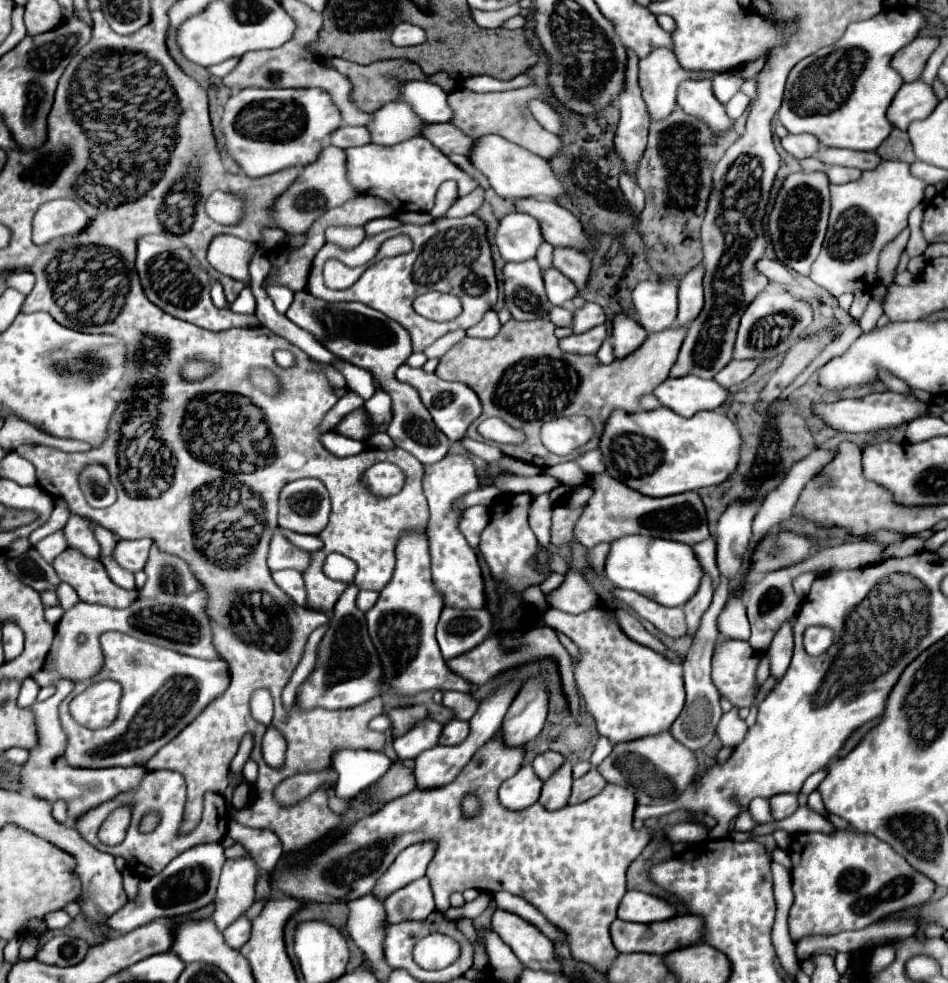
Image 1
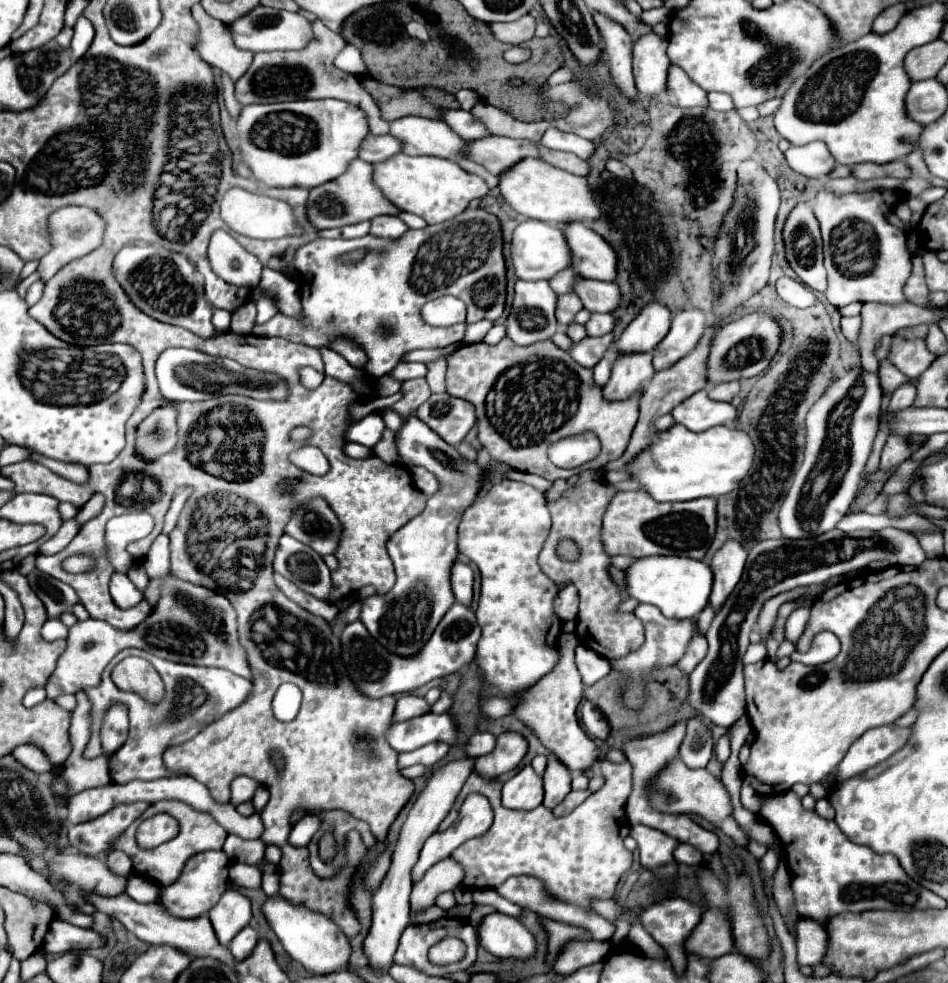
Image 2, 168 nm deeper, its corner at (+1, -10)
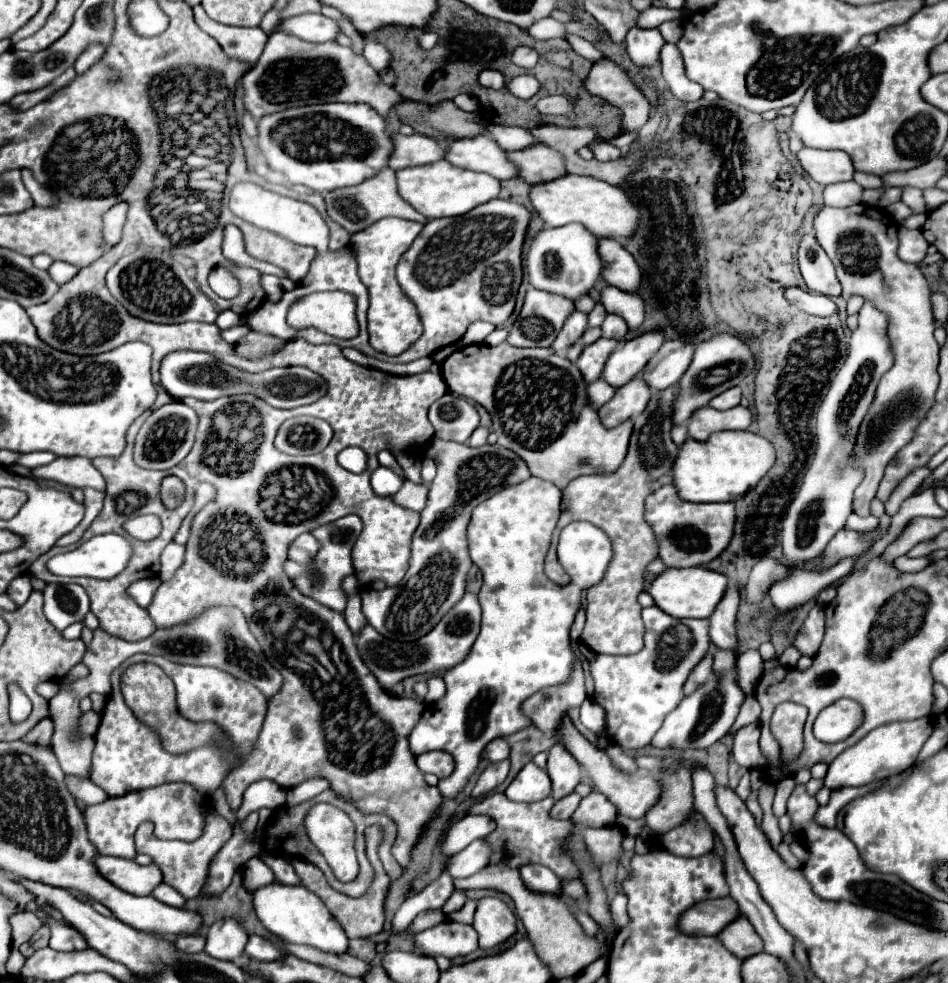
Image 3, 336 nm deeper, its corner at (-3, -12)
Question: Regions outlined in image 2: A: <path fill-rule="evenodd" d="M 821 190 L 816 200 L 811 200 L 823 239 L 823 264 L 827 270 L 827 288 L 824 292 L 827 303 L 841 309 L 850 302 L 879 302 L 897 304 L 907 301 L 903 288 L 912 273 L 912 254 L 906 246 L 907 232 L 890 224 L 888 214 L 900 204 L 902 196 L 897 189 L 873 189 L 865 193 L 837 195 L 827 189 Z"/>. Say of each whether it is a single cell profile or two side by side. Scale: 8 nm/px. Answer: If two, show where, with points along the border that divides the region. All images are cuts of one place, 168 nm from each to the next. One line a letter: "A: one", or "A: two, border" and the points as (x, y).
A: one

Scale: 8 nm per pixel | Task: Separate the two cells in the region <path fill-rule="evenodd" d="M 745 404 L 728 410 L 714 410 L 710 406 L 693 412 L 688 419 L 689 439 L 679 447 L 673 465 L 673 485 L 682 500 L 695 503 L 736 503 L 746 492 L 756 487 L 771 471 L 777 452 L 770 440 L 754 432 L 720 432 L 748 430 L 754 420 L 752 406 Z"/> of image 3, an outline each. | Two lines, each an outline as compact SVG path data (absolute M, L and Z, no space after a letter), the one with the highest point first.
M743 403L728 410L714 410L708 405L698 409L697 412L692 413L686 423L689 438L698 442L707 442L710 435L720 430L748 430L755 416L752 406L744 407Z
M716 432L707 442L689 438L679 447L673 485L682 500L695 503L736 503L771 471L777 452L770 440L754 432Z

